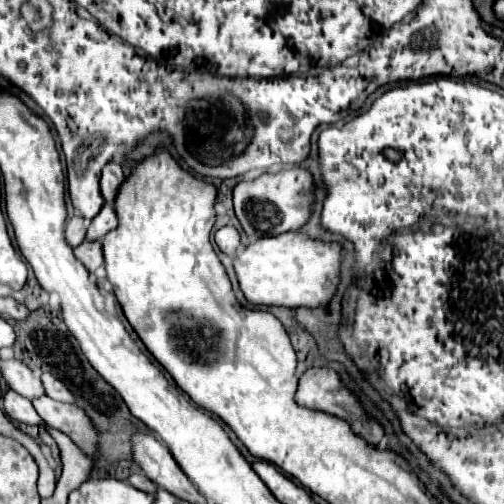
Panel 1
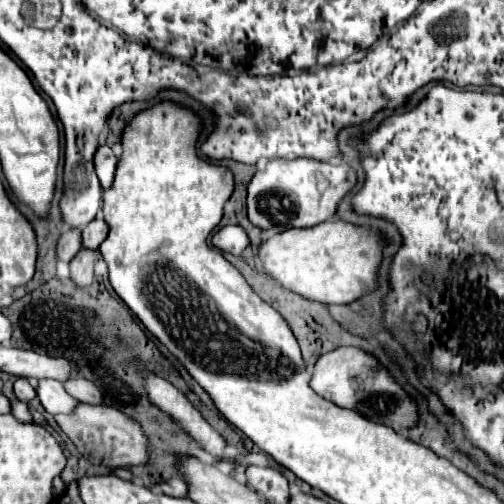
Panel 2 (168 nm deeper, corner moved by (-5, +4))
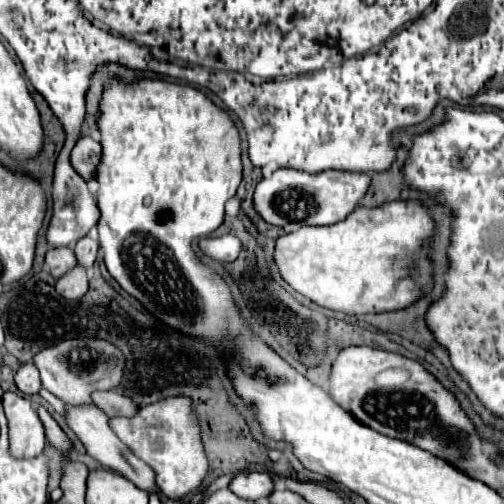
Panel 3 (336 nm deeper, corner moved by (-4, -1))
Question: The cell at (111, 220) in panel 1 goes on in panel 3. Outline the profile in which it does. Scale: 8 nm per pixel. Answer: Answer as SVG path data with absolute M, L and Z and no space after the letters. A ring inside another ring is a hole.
M85 236L81 238L77 244L75 244L75 256L77 256L77 262L85 268L91 268L97 260L97 252L99 252L99 242L93 240L91 236Z

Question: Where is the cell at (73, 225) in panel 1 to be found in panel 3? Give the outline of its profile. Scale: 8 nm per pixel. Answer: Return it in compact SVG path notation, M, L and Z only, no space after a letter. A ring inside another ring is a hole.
M51 246L45 256L45 264L53 278L61 278L65 272L69 272L77 264L77 258L75 258L73 248L69 246L63 246L63 248Z

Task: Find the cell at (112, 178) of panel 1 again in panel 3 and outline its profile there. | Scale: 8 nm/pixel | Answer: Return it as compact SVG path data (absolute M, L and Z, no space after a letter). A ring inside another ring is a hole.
M83 136L71 152L71 164L83 178L87 178L87 182L93 182L97 176L101 156L101 144L89 136Z

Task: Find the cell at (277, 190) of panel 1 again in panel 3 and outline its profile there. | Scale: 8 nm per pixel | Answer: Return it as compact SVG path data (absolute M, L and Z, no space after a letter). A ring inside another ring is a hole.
M279 168L269 178L263 178L253 194L255 212L271 226L293 232L299 226L327 226L351 214L369 188L369 174L323 170L309 174L295 168Z

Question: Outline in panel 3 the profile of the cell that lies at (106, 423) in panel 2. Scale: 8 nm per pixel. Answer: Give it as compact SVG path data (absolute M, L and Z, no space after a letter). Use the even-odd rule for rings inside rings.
M167 398L155 406L141 408L131 418L109 418L109 426L117 438L155 472L155 484L165 496L183 498L185 494L201 488L207 474L207 458L203 454L199 428L189 398Z

